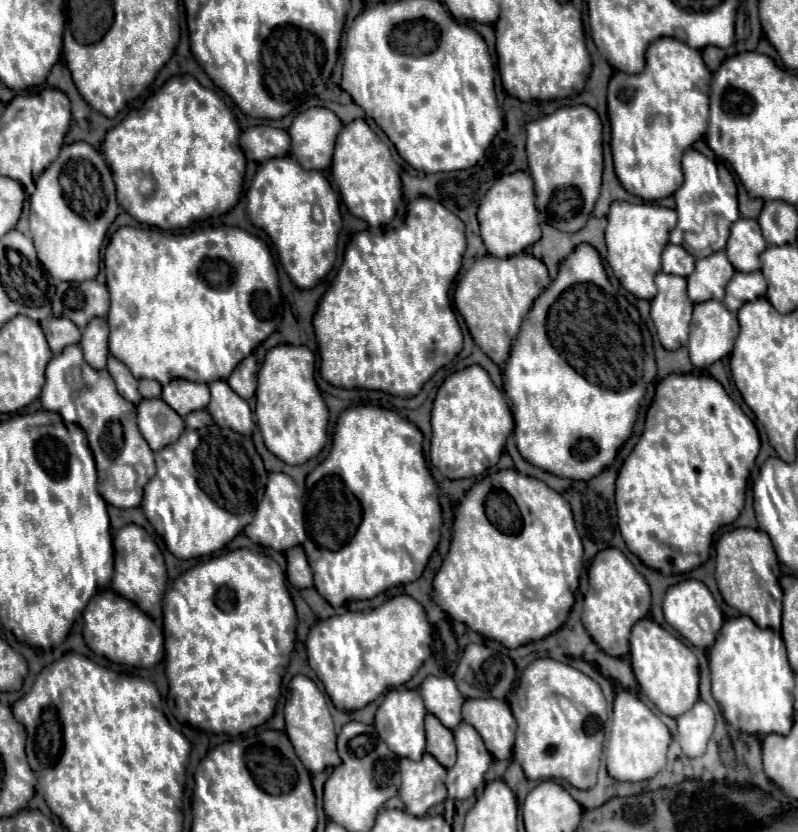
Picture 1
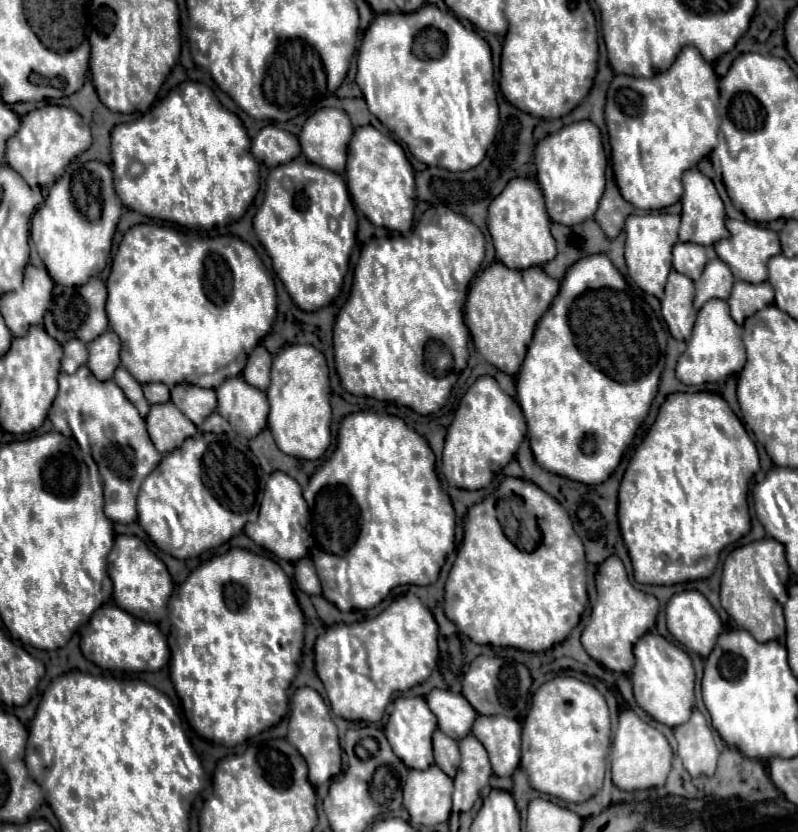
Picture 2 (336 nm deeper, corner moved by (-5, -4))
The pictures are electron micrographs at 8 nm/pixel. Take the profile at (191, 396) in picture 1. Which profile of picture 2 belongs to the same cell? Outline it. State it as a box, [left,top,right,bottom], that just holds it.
[171,384,215,428]

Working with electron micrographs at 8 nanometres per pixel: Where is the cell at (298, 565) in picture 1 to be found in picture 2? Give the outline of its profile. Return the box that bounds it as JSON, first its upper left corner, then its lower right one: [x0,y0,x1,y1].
[295,556,321,596]

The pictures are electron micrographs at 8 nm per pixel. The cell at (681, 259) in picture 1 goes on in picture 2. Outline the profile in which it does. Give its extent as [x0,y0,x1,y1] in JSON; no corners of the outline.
[673,242,709,280]

